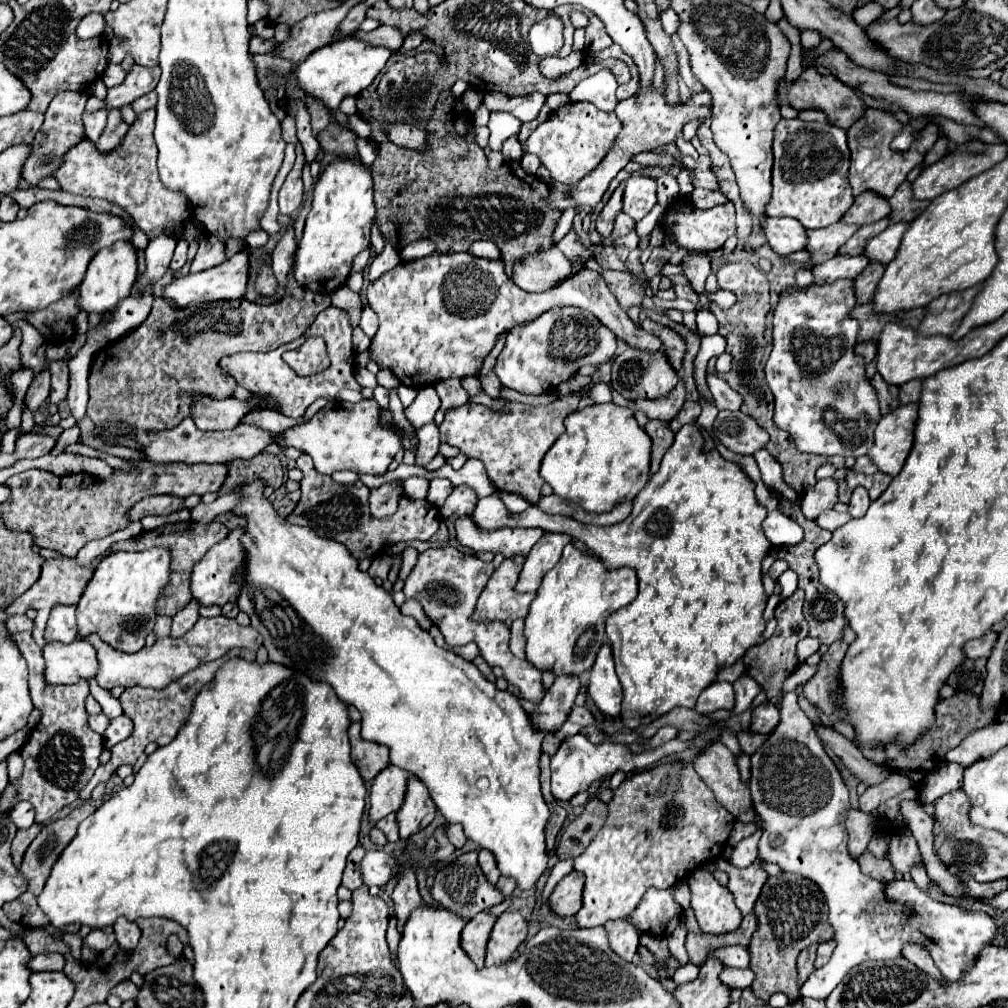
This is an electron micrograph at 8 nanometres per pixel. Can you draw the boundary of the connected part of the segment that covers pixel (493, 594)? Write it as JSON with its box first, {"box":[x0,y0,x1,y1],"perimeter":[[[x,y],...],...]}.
{"box":[471,560,535,620],"perimeter":[[[505,560],[491,576],[487,588],[481,592],[471,620],[517,620],[525,618],[535,594],[521,594],[515,590],[521,566]]]}

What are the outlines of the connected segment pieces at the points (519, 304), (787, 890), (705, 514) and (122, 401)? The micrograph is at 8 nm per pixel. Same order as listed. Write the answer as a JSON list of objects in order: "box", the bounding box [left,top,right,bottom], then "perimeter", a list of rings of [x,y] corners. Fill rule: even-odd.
[{"box":[367,252,661,388],"perimeter":[[[453,252],[431,254],[431,256],[425,256],[419,260],[399,262],[393,270],[385,272],[375,282],[369,282],[367,300],[369,300],[369,306],[379,316],[379,330],[371,342],[373,360],[381,368],[389,368],[401,380],[401,384],[411,386],[411,388],[431,386],[445,378],[475,376],[483,358],[489,354],[489,350],[493,348],[499,334],[509,332],[517,324],[537,318],[545,310],[561,308],[561,306],[577,306],[577,308],[583,308],[583,310],[595,314],[607,328],[611,328],[629,346],[635,346],[641,350],[651,350],[651,352],[661,348],[661,340],[657,336],[651,336],[649,332],[637,328],[629,320],[629,316],[619,308],[615,296],[609,292],[609,288],[603,280],[603,276],[589,268],[581,268],[567,282],[559,284],[559,288],[553,288],[553,290],[547,290],[541,294],[531,294],[531,292],[523,292],[507,278],[505,264],[501,258],[487,260],[487,258],[477,258],[477,256],[463,254],[463,252],[461,254],[453,254]]]},{"box":[749,872,836,1002],"perimeter":[[[783,872],[781,876],[769,876],[755,904],[755,914],[759,926],[749,946],[751,970],[755,972],[755,982],[751,984],[753,992],[763,1000],[769,1000],[771,994],[775,992],[785,992],[791,1002],[799,1000],[801,998],[801,988],[797,982],[799,952],[813,942],[823,942],[818,946],[814,963],[815,968],[819,969],[829,962],[836,946],[836,942],[829,940],[829,936],[833,936],[833,928],[827,922],[827,904],[823,900],[823,892],[815,882],[799,874]]]},{"box":[471,424,771,728],"perimeter":[[[685,424],[675,434],[675,442],[663,456],[659,470],[634,498],[629,518],[619,524],[579,524],[567,516],[545,514],[533,504],[525,512],[513,514],[505,508],[497,494],[481,498],[471,514],[481,532],[507,526],[563,532],[585,542],[585,546],[591,548],[603,564],[607,564],[607,568],[631,566],[637,570],[637,598],[607,618],[607,638],[613,648],[617,676],[625,690],[621,718],[627,728],[647,724],[675,706],[695,708],[697,696],[715,680],[721,668],[735,664],[751,646],[763,642],[765,592],[761,562],[771,550],[771,542],[765,538],[761,528],[765,516],[765,506],[761,506],[755,498],[755,482],[737,464],[725,460],[717,448],[707,452],[705,438],[697,424]]]},{"box":[87,298,237,432],"perimeter":[[[155,298],[147,320],[139,328],[131,330],[117,342],[107,344],[95,356],[89,372],[87,416],[99,428],[115,428],[115,424],[127,424],[129,428],[143,432],[175,428],[181,420],[191,416],[193,396],[209,396],[219,400],[233,396],[237,384],[233,376],[219,368],[219,360],[223,356],[229,356],[229,302],[177,308],[165,298]]]}]

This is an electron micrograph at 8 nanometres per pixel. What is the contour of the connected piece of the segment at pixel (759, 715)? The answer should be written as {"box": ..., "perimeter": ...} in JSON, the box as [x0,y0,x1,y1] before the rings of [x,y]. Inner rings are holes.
{"box":[751,700,779,734],"perimeter":[[[769,700],[759,704],[757,708],[753,708],[753,722],[751,722],[751,730],[759,732],[759,734],[769,734],[779,722],[779,708],[777,704],[771,704]]]}

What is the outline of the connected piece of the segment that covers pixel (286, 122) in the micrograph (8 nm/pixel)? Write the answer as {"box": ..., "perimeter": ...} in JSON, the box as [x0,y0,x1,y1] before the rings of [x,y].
{"box":[281,115,299,144],"perimeter":[[[286,115],[284,120],[281,123],[282,127],[282,136],[285,142],[298,144],[299,140],[296,137],[296,121],[295,118],[291,115]]]}

